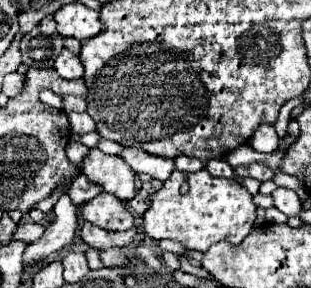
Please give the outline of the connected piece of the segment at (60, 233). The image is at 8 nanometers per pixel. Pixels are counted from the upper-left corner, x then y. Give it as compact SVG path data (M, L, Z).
M65 193L59 197L59 201L53 207L53 221L47 225L41 239L33 241L23 255L25 265L35 265L37 261L43 261L47 255L57 253L59 249L65 249L73 243L75 229L77 229L77 217L79 207L71 201L71 197Z

